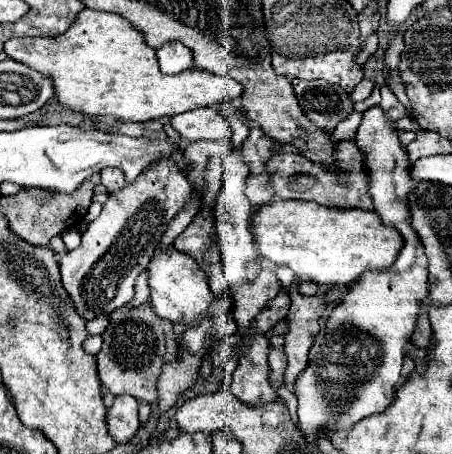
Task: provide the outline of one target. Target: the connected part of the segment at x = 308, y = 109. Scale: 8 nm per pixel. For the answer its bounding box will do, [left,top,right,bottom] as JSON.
[292,79,354,133]

